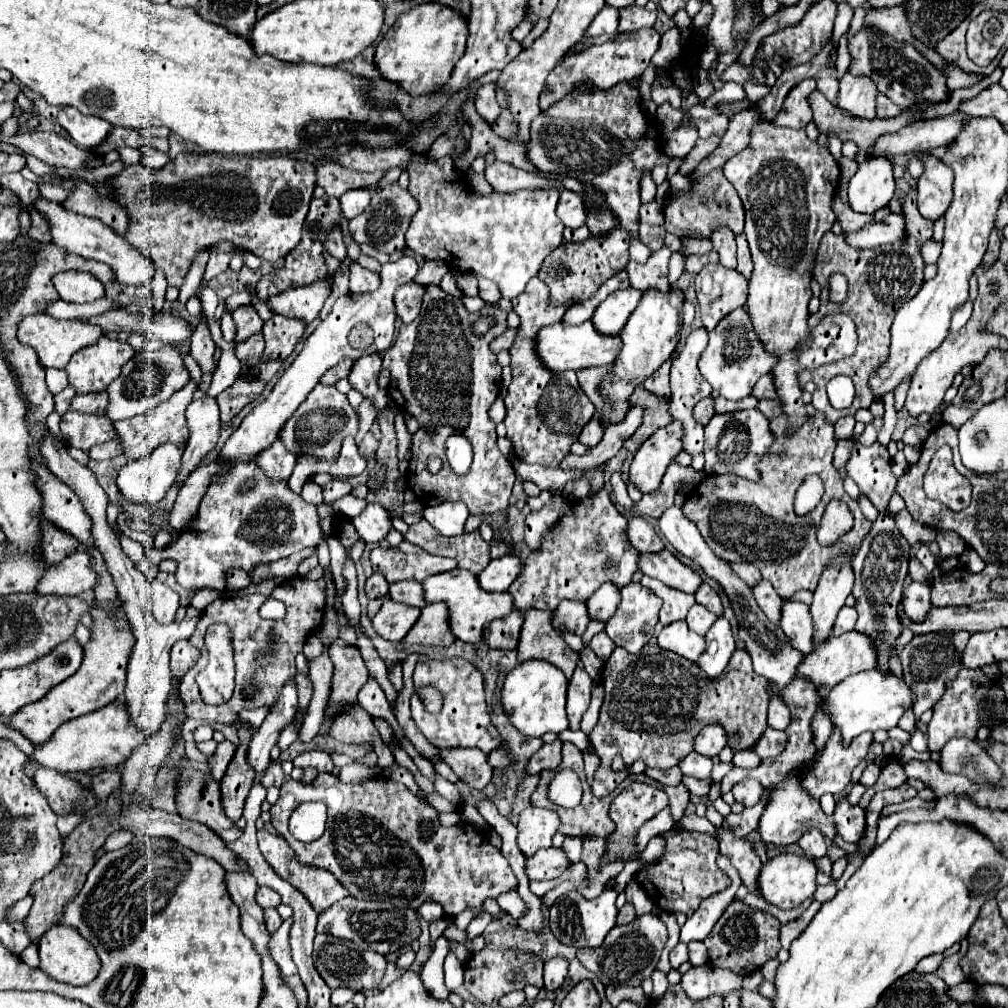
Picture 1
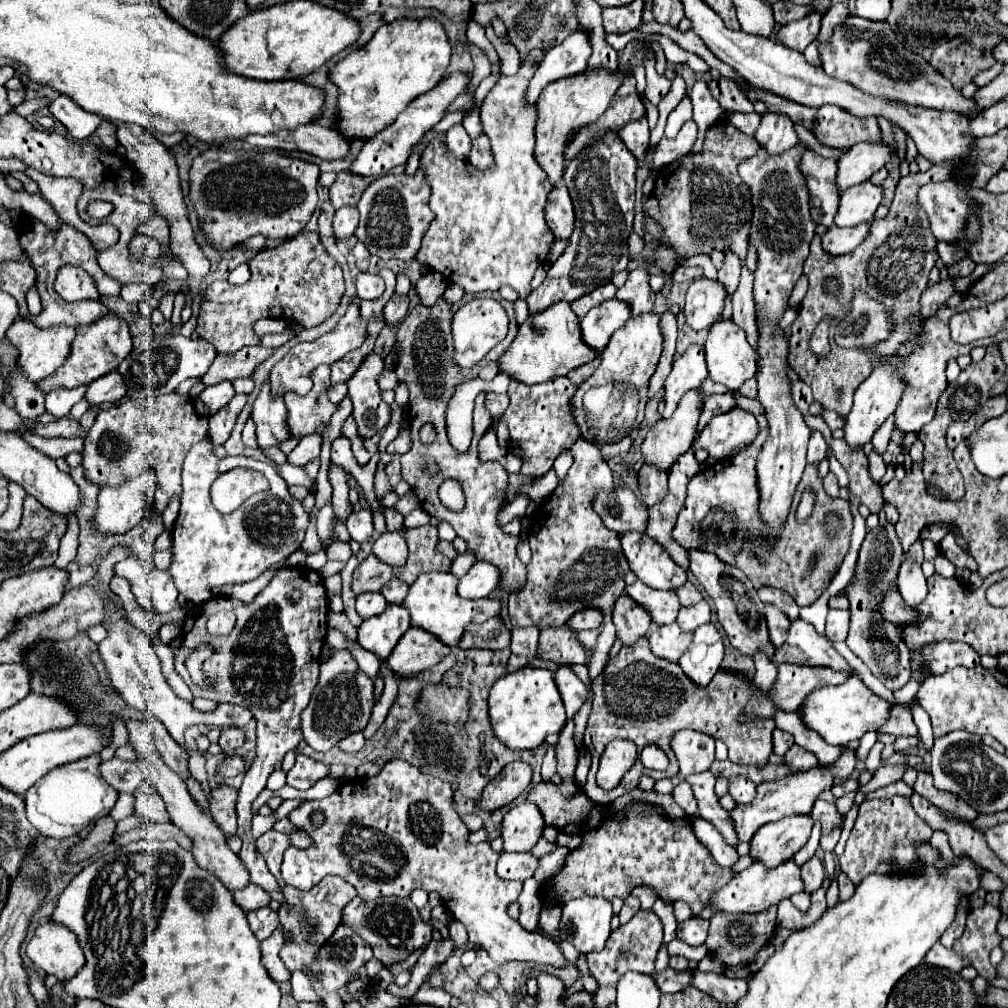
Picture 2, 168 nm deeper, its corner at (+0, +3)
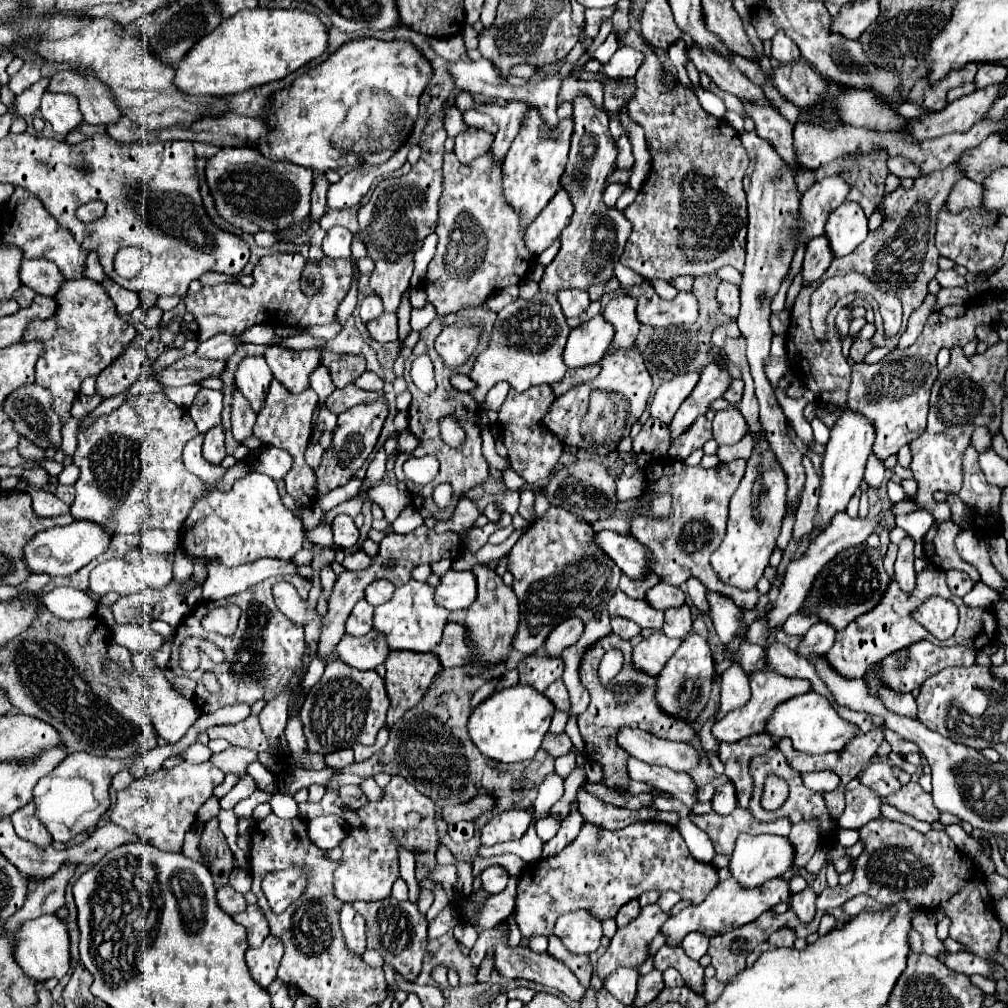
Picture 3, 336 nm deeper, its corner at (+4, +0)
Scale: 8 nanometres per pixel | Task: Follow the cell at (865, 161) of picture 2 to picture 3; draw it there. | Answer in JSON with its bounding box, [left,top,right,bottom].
[798,174,850,242]

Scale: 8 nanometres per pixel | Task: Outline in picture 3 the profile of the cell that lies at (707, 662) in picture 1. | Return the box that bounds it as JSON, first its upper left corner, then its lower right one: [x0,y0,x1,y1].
[656,634,714,720]

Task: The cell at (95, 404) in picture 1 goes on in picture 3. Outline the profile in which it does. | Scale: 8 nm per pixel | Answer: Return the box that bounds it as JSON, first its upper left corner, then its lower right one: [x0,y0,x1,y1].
[96,344,152,398]

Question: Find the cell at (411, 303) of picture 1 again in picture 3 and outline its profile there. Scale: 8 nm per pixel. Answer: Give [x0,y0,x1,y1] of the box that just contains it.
[368,312,398,342]

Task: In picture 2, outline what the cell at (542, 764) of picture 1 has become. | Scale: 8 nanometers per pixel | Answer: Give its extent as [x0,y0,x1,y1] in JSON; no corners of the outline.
[474,761,532,813]

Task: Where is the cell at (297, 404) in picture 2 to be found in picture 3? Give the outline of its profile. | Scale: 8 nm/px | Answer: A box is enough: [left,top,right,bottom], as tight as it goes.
[264,346,322,394]

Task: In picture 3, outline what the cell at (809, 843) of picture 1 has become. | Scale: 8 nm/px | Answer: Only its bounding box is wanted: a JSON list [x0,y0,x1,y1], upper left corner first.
[790,886,816,922]

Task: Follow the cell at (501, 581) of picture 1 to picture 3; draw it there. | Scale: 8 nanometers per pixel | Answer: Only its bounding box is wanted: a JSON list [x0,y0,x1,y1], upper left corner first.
[436,570,476,610]

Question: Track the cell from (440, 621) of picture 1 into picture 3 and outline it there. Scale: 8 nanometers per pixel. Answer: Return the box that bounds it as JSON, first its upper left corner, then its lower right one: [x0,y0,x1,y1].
[386,650,442,726]

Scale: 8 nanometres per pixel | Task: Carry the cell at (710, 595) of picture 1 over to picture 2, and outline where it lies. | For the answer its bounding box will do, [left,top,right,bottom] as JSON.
[672,581,702,605]

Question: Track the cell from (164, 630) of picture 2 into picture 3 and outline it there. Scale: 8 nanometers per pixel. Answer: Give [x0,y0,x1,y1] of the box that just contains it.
[131,652,200,742]

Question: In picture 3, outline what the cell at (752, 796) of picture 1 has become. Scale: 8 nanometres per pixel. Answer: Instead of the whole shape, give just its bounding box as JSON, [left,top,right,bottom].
[712,782,738,814]

